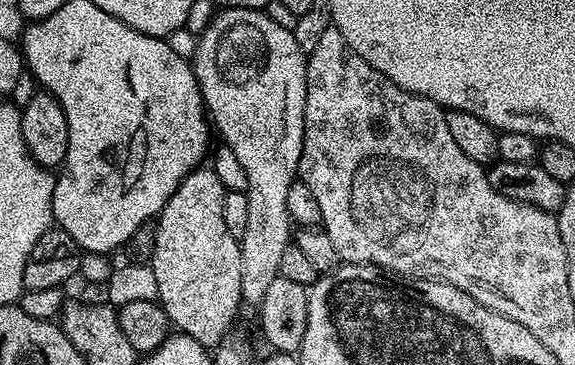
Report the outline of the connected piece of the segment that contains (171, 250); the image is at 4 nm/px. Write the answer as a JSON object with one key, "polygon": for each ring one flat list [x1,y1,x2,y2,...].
{"polygon":[[206,165,199,166,197,171,188,173,188,177,179,181,176,193,168,197,156,220,155,249,148,262,156,275,157,302,166,310,171,324,207,349,217,348,231,334,230,326,238,315,238,307,243,306,240,287,242,248,236,236,228,233,228,225,224,225,226,192,220,177]]}

